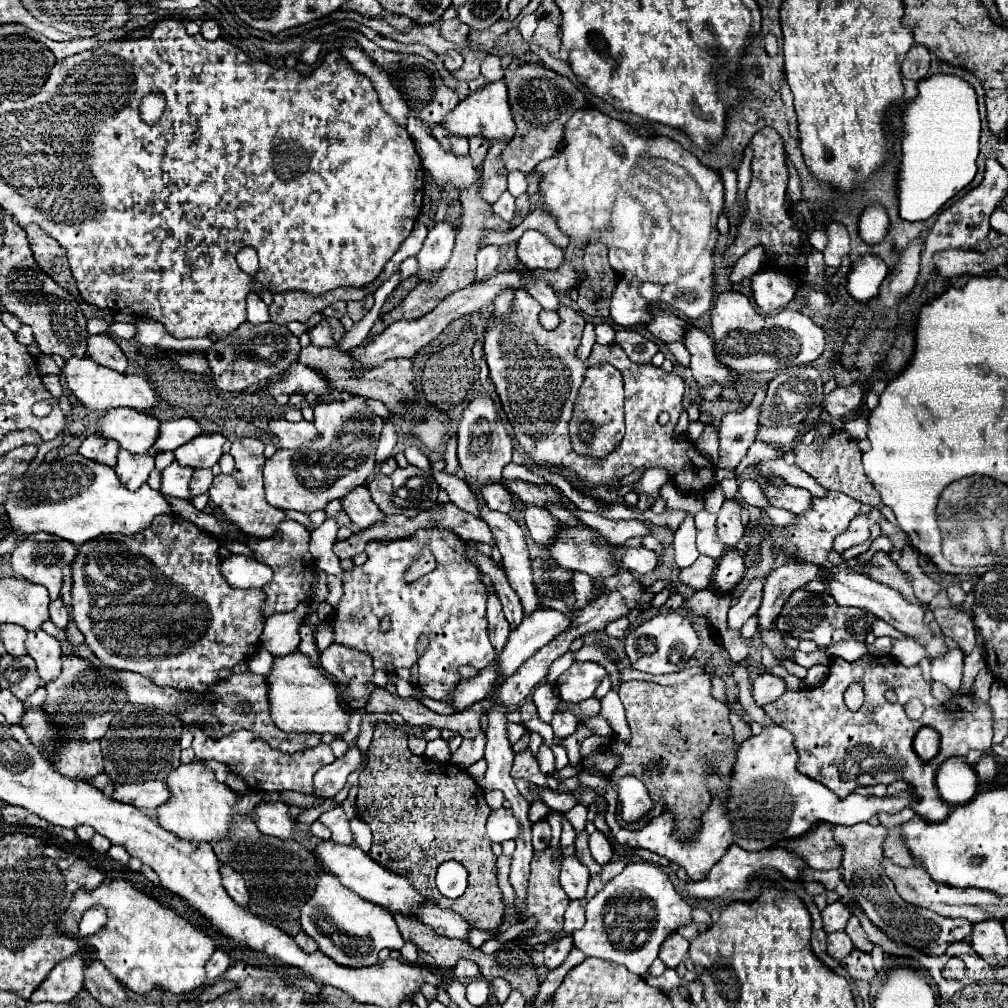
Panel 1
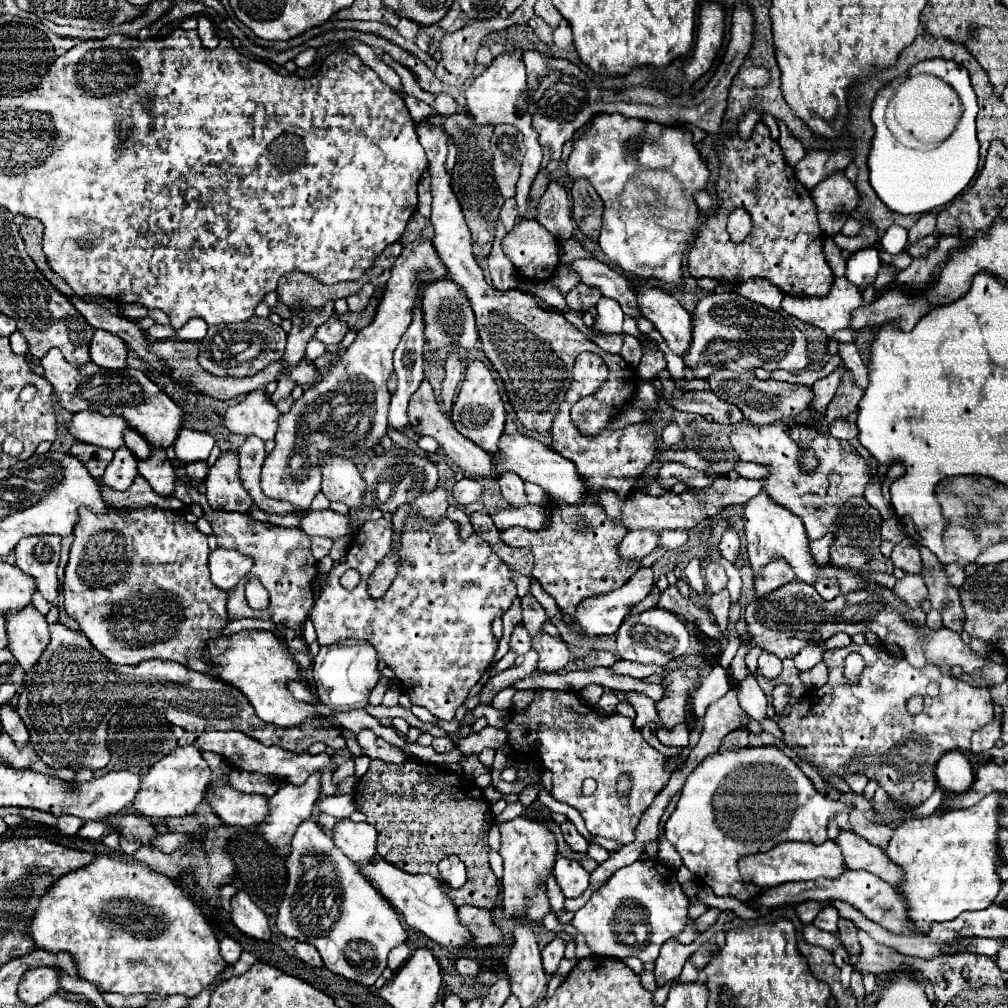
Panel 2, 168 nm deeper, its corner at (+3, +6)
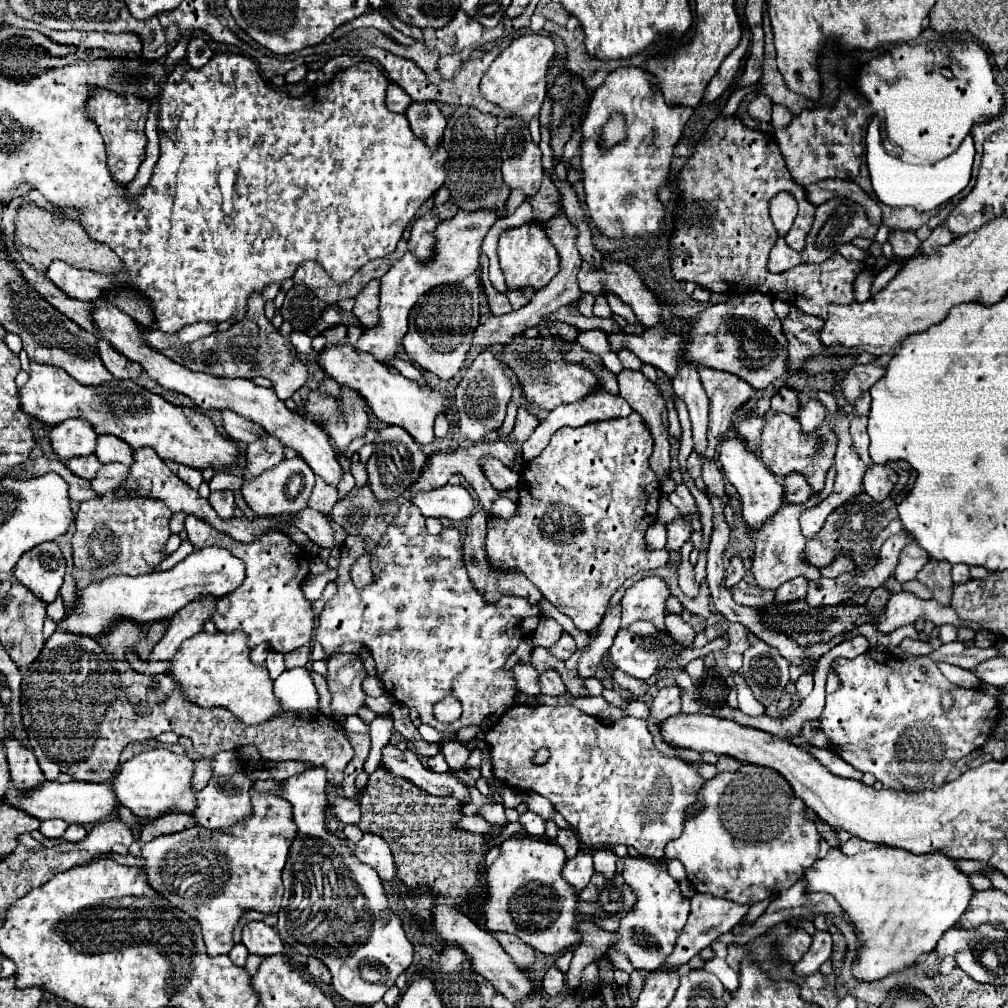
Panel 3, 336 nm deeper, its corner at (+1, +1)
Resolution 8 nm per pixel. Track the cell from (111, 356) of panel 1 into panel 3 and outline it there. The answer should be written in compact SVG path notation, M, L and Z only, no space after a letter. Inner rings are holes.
M105 339L99 341L99 355L107 371L117 379L135 379L141 373L141 367L135 361L129 361L117 349L111 349L111 345Z

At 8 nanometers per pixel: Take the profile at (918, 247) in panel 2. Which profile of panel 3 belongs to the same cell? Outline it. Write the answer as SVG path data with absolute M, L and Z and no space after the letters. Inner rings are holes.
M893 231L889 235L889 243L893 245L893 253L903 259L911 259L921 249L921 241L913 231Z

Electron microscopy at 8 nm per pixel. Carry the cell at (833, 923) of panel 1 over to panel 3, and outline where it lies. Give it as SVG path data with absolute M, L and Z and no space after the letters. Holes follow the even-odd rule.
M817 931L813 935L811 949L803 955L803 959L795 965L797 975L811 975L815 973L833 953L833 939L829 931Z

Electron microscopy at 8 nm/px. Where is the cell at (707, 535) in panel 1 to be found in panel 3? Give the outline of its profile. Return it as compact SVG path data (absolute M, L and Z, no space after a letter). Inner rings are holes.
M751 633L749 649L743 653L743 679L767 707L785 693L783 689L789 683L789 661L779 655L775 647Z

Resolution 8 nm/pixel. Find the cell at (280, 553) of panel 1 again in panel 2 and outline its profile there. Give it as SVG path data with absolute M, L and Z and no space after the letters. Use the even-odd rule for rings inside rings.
M177 480L177 490L175 494L183 504L201 504L205 520L211 524L213 534L217 538L217 544L221 548L233 548L253 560L251 572L245 576L249 578L259 578L261 584L269 592L269 606L265 610L253 610L249 608L245 600L245 584L237 584L237 588L229 590L227 598L227 616L229 620L241 620L241 618L259 618L259 620L269 620L275 624L283 624L285 628L291 628L301 636L303 624L315 604L313 598L313 580L317 574L317 560L311 554L311 538L301 532L299 528L281 528L281 526L271 526L267 522L253 520L247 514L239 512L217 512L211 510L205 496L197 492L197 488L187 488Z

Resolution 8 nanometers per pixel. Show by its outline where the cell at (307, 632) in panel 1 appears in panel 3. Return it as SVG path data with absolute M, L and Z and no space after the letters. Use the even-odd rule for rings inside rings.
M303 645L291 653L285 655L285 669L293 669L293 667L305 667L311 655L311 645Z

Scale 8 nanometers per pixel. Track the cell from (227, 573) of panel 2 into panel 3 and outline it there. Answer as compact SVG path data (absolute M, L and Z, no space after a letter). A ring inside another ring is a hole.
M205 547L193 551L187 559L179 561L173 569L167 571L155 571L139 577L117 575L97 585L85 587L77 595L75 613L67 621L61 621L59 629L89 637L99 637L117 619L135 619L143 623L165 619L171 617L175 611L179 611L181 605L187 605L199 595L223 597L235 591L243 583L243 579L245 579L245 565L241 559L233 557L223 547Z

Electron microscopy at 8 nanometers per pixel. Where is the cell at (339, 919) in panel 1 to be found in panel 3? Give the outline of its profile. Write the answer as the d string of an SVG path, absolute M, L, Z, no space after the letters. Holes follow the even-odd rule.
M319 765L301 775L275 781L275 779L255 779L253 791L267 793L275 797L285 797L293 805L295 823L299 827L299 835L291 845L285 869L283 869L283 885L285 895L281 909L277 913L277 933L283 943L301 955L309 955L321 959L333 975L335 991L351 1003L357 1005L373 1005L377 1003L385 991L395 985L399 973L403 973L413 961L413 945L405 935L401 919L389 909L387 893L381 885L379 875L369 867L357 861L347 839L341 839L325 829L325 789L327 777L325 767Z

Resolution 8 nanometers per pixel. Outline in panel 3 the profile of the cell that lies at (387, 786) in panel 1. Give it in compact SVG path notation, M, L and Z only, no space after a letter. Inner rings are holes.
M377 771L371 773L365 789L361 791L361 831L381 835L395 859L397 879L407 889L429 887L441 897L447 897L451 905L477 905L487 903L487 889L483 885L481 869L471 869L471 861L483 865L489 841L485 835L475 835L455 827L463 819L463 805L455 797L437 797L425 793L407 779L393 775L377 779Z

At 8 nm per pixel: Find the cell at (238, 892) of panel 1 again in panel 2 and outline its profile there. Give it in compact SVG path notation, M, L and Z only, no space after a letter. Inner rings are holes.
M237 892L231 900L231 908L233 908L233 924L243 934L257 938L257 940L269 940L271 938L267 914L261 908L257 908L247 894Z

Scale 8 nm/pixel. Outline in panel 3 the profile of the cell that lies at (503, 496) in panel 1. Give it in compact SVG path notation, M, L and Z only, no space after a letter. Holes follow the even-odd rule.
M445 485L441 489L419 493L413 497L413 503L425 517L447 517L453 521L469 519L475 509L473 497L463 485Z

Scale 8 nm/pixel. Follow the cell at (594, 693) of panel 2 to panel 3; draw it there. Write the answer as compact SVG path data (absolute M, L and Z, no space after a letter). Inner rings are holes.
M605 689L603 697L609 703L615 703L615 705L625 705L627 703L627 693L623 689Z

